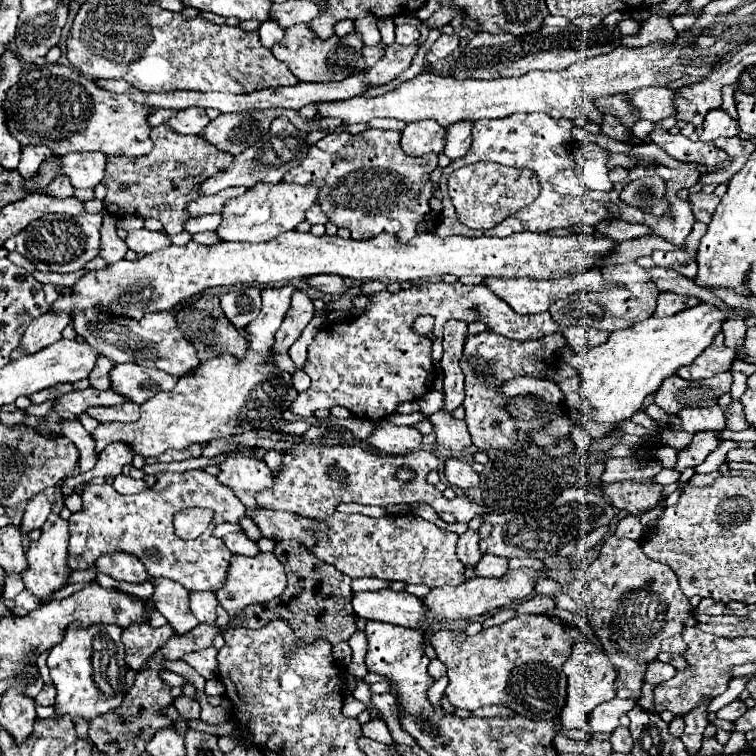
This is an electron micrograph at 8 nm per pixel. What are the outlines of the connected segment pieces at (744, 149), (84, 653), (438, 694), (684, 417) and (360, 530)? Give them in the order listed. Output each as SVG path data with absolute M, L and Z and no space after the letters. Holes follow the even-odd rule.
M739 136L735 138L719 138L713 142L717 148L725 150L729 154L729 158L735 158L735 156L749 156L753 152L753 142L751 140L743 140Z
M107 624L107 628L67 628L61 644L55 644L49 650L49 658L47 658L47 666L51 672L51 678L55 682L57 688L57 702L55 702L55 716L71 716L75 718L85 718L87 722L91 722L95 716L105 714L111 708L117 708L121 704L123 698L123 690L117 690L113 696L105 696L95 678L93 678L93 662L97 652L95 650L111 650L117 658L117 664L121 666L121 674L125 674L125 666L123 666L123 642L121 642L121 634L123 628L115 628L115 624ZM87 688L97 688L97 692L87 690Z
M443 676L441 680L433 682L433 686L429 688L427 696L429 696L429 702L431 702L431 706L433 706L433 708L441 708L441 698L443 698L443 690L445 690L447 682L449 682L449 680L447 680L447 676Z
M718 405L700 409L684 407L679 412L679 418L681 418L685 432L689 434L695 434L701 430L723 430L725 428L723 412Z
M257 508L255 512L247 512L247 516L261 528L263 536L279 540L301 540L307 550L311 550L317 558L327 564L333 564L339 572L347 574L349 578L385 578L385 580L401 580L407 584L427 584L431 588L437 586L459 586L465 578L465 566L459 562L455 554L455 544L459 540L457 534L447 532L433 522L423 520L411 512L385 516L385 518L367 518L361 514L339 514L327 518L327 526L331 528L329 534L321 534L311 518L303 518L291 512L275 512ZM307 530L313 530L315 536L309 536Z

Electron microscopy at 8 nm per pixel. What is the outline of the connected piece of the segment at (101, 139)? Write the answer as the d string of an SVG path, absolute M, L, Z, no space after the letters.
M45 64L41 68L23 70L19 84L7 92L3 108L7 112L9 132L21 146L45 144L55 156L99 150L107 156L117 154L135 158L145 156L153 148L149 138L151 126L147 122L153 108L99 88L71 66Z

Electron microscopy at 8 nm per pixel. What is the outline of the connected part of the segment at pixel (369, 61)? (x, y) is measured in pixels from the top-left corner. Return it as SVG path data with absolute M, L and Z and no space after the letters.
M383 42L377 44L377 46L369 46L369 48L363 48L363 56L365 56L365 64L371 68L373 64L379 62L379 56L383 56Z

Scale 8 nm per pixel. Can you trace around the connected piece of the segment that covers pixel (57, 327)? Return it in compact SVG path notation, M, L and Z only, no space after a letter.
M47 312L39 318L35 318L29 328L25 330L25 336L19 344L19 348L11 354L11 358L19 358L19 356L27 356L27 354L35 354L55 342L61 340L61 332L65 330L65 326L71 324L71 316L61 316L61 312Z

